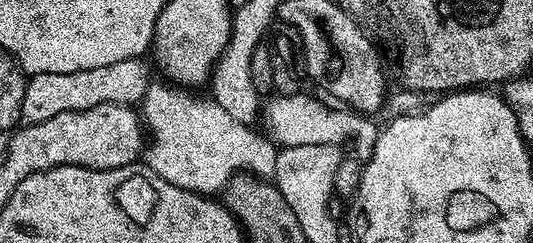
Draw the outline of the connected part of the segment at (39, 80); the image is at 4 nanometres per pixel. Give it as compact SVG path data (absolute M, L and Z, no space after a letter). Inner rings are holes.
M142 58L117 61L117 65L109 65L101 69L85 69L81 73L37 73L27 79L27 88L23 98L22 118L30 123L49 121L49 117L57 117L59 113L70 111L88 111L102 103L121 103L139 105L142 103L147 87L153 82L152 68L143 64Z

